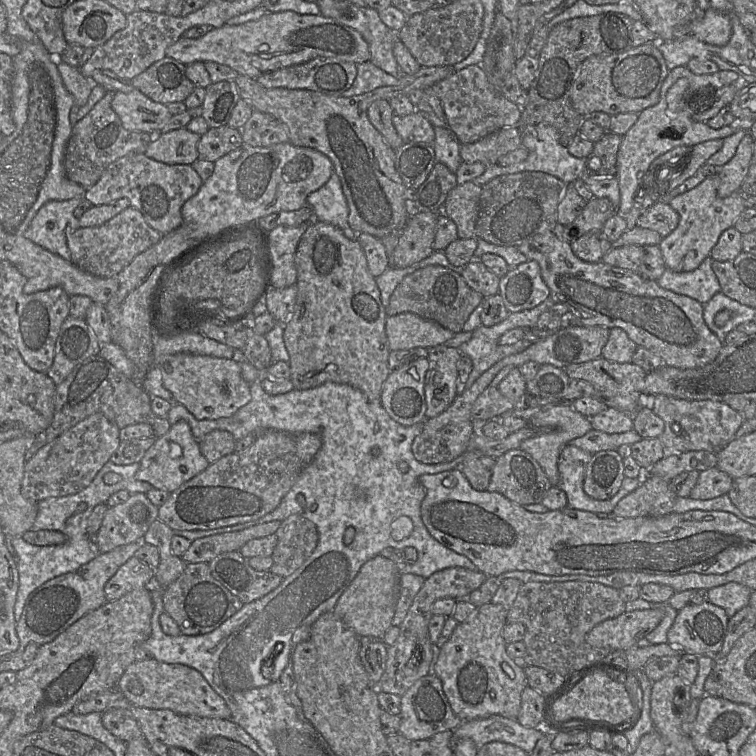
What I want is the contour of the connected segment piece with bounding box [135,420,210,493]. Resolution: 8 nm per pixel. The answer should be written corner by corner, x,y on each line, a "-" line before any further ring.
180,420
171,425
166,434
156,438
152,446
145,452
139,462
140,466
135,473
135,479
148,482
155,489
171,493
204,471
209,464
200,451
199,441
194,438
190,425
186,421

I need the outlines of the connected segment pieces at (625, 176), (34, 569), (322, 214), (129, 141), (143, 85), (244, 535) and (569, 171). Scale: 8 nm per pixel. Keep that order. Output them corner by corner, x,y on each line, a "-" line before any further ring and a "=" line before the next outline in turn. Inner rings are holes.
678,66
669,70
661,87
659,102
641,111
635,124
622,136
617,154
616,178
620,191
620,203
617,206
617,213
625,216
632,209
642,178
654,159
675,147
692,147
708,140
724,139
736,133
739,129
743,129
738,125
737,119
728,126
713,129
705,122
693,120
688,107
688,100
691,95
696,94
701,89
707,87
721,88
739,80
740,76
731,70
719,70
712,74
695,74
687,66
-
666,128
675,128
681,133
681,138
668,139
662,137
662,131
=
87,507
86,510
75,517
72,517
71,524
64,525
64,533
67,537
65,543
60,545
36,546
23,540
22,537
14,537
11,544
18,558
19,588
14,607
15,618
18,619
23,613
26,601
31,593
45,582
73,572
97,557
100,552
92,537
87,533
87,522
94,508
=
335,173
321,188
310,193
306,202
313,207
314,220
329,223
341,230
348,239
358,241
357,233
348,224
349,208
343,194
340,179
=
106,92
105,96
80,119
73,127
64,152
64,170
67,178
81,185
85,190
91,188
100,179
105,169
129,154
144,154
153,139
152,134
125,129
115,111
112,100
115,92
=
165,56
134,77
131,80
131,85
145,96
158,103
167,105
174,102
184,102
195,87
187,78
185,68
186,66
181,62
=
271,521
253,525
243,530
218,533
191,542
188,550
181,556
188,563
209,563
216,556
238,551
248,541
275,534
281,521
=
540,123
522,127
521,144
528,150
528,157
524,161
510,166
500,166
499,164
488,165
485,172
472,182
482,187
484,184
501,175
524,171
538,171
556,176
567,185
571,185
575,180
584,178
586,175
585,159
571,155
567,148
560,143
557,130
549,124

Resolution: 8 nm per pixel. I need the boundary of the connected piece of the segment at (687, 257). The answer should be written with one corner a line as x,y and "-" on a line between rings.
712,175
668,202
678,213
679,223
659,243
666,268
676,272
689,272
698,268
710,256
722,232
733,227
736,219
746,209
745,197
749,195
737,191
726,198
720,198
717,194
718,186
719,175

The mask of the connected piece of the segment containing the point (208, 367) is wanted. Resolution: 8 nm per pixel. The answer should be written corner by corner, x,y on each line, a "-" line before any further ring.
174,354
156,359
163,386
174,399
198,420
216,420
234,415
251,400
250,384
242,376
241,365
214,356

